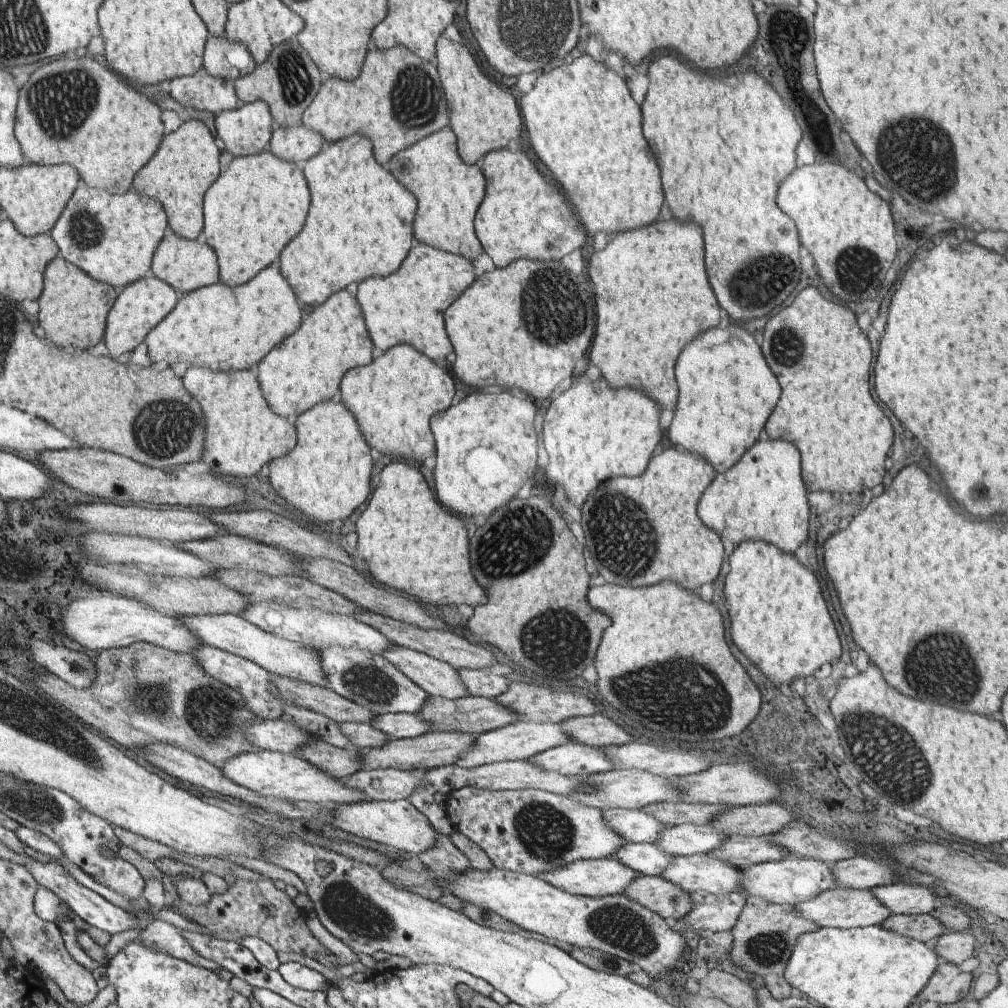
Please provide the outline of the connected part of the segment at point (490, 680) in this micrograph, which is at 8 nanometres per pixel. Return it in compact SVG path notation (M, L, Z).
M462 668L459 672L466 690L470 690L470 695L473 696L496 698L504 694L511 683L506 677L492 674L489 669Z

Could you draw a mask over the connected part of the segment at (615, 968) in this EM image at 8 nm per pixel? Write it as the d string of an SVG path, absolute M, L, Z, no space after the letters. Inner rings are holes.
M573 947L570 954L580 962L580 964L608 974L627 977L637 968L634 964L625 959L618 959L608 953L597 951L596 949Z

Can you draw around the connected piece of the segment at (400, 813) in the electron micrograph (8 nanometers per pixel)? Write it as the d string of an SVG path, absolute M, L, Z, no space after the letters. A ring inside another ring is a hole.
M408 800L398 801L370 801L358 804L336 805L332 820L334 827L344 833L352 833L380 844L392 846L400 852L414 852L422 854L434 848L438 840L437 830L430 824L428 816L419 812Z

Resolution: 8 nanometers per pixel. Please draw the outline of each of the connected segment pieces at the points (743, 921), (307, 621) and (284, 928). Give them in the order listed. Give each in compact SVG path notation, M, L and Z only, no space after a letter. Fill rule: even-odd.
M749 896L737 923L731 928L734 938L732 950L727 954L728 960L743 971L762 976L765 990L772 997L781 1000L791 997L792 986L784 978L786 963L793 946L800 935L820 929L795 911L795 906L776 904L766 899Z
M272 601L253 602L238 615L264 629L265 632L279 634L281 638L294 640L308 646L314 645L318 649L354 648L354 650L364 650L382 656L390 646L394 646L394 642L390 642L388 636L384 636L382 632L378 632L376 628L364 624L364 622L355 620L354 617L328 613L314 608L294 609L285 605L278 606Z
M237 878L232 886L228 886L226 892L210 896L208 904L191 906L179 900L174 906L184 918L204 926L214 934L228 932L244 938L254 936L270 944L276 953L294 952L311 959L316 954L333 956L330 950L312 936L306 925L306 913L294 904L284 890L276 888L271 879L252 881Z

